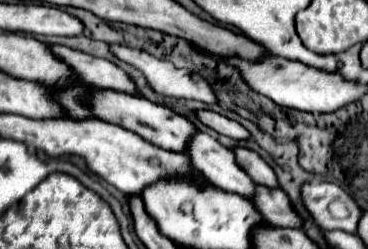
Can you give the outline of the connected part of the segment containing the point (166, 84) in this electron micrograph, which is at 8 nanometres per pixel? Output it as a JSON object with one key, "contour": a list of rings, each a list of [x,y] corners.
{"contour":[[[110,46],[110,50],[124,62],[138,68],[146,76],[152,90],[158,94],[174,98],[192,98],[204,104],[220,104],[212,86],[200,74],[190,74],[190,70],[174,68],[172,62],[158,60],[152,54],[128,46]]]}

